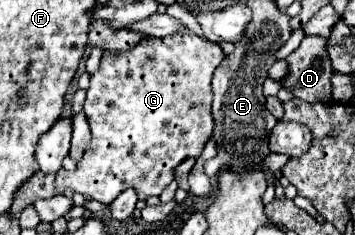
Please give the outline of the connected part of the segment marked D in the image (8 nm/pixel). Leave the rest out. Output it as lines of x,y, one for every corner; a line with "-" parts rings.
304,37
300,47
286,57
288,75
280,79
280,85
296,99
304,99
308,103
328,103
332,101
330,75
332,67
328,67
326,39

